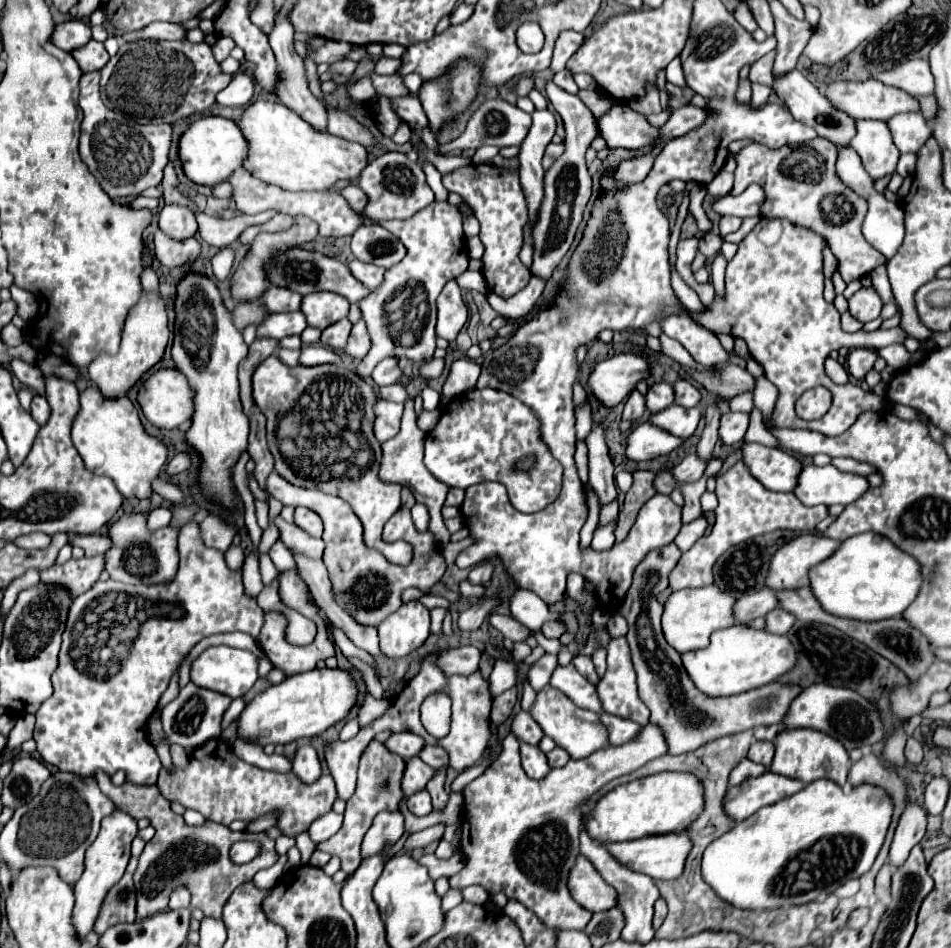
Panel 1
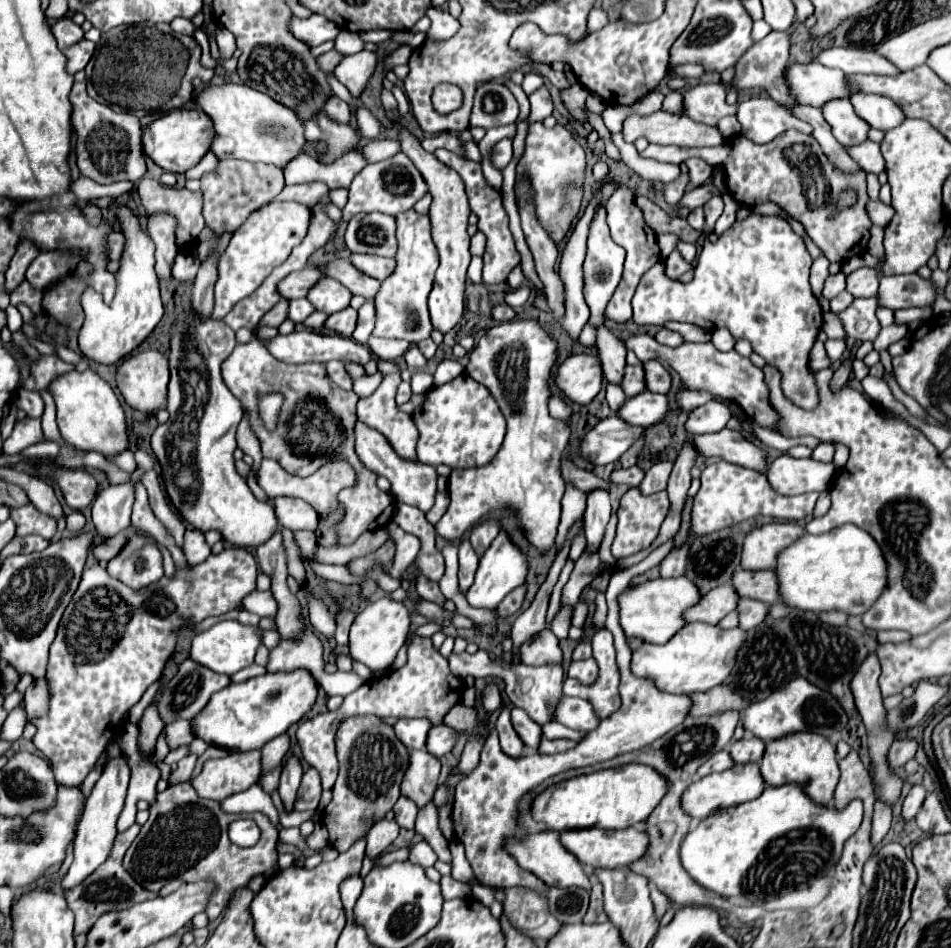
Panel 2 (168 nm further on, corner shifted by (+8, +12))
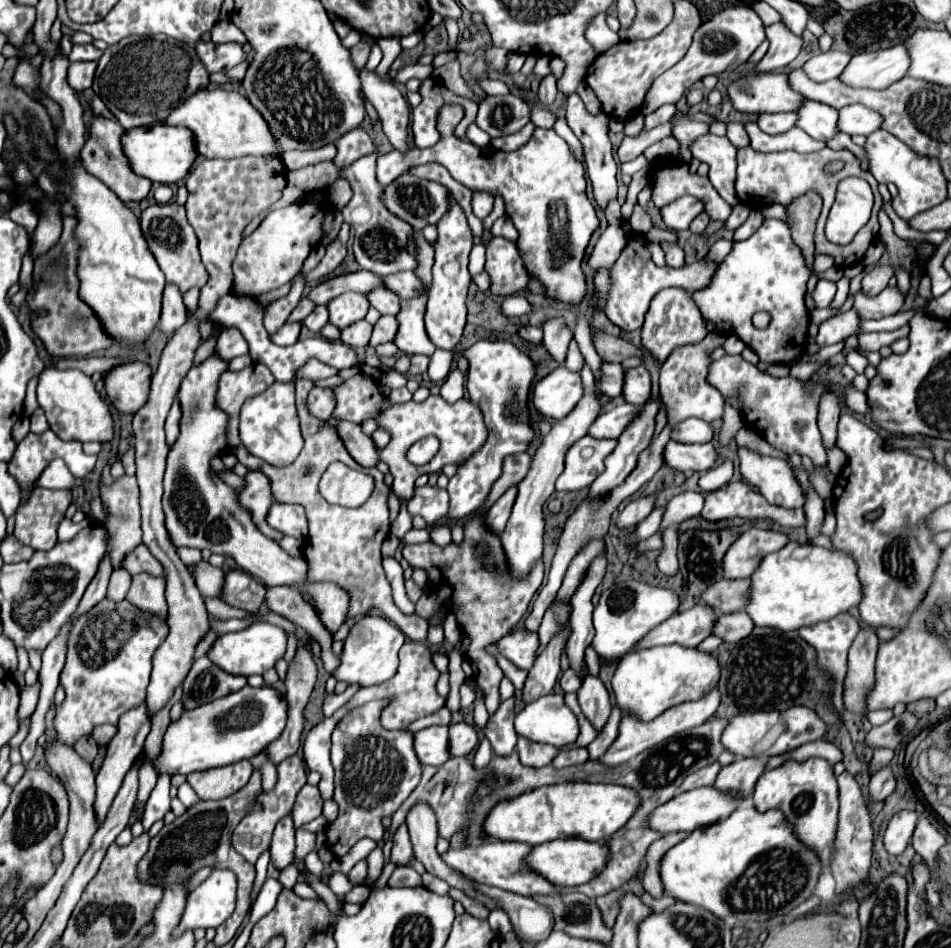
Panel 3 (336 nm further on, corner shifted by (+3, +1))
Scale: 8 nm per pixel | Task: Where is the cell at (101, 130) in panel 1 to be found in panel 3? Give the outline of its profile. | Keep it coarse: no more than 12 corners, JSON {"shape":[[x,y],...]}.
{"shape":[[95,116],[81,160],[123,202],[143,200],[151,180],[121,152],[123,128]]}

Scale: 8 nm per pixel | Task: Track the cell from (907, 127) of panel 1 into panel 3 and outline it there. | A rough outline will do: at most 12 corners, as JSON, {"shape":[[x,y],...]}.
{"shape":[[863,104],[839,110],[839,132],[879,130],[881,116]]}

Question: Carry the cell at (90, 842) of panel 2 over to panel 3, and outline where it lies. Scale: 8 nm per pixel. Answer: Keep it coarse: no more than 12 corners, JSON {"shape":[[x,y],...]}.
{"shape":[[147,704],[127,710],[97,774],[95,812],[105,820],[123,776],[151,730]]}

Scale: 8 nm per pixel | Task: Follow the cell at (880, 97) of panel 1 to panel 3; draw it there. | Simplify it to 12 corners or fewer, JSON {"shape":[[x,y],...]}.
{"shape":[[785,72],[741,76],[727,86],[735,110],[795,112],[803,96]]}

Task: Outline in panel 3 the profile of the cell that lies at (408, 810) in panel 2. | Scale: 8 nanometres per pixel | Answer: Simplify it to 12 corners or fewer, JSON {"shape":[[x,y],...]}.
{"shape":[[403,824],[393,838],[391,862],[411,866],[411,842]]}

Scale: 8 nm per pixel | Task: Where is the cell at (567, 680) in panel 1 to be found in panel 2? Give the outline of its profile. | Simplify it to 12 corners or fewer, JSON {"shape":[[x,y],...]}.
{"shape":[[552,631],[522,645],[526,665],[562,665],[562,649]]}

